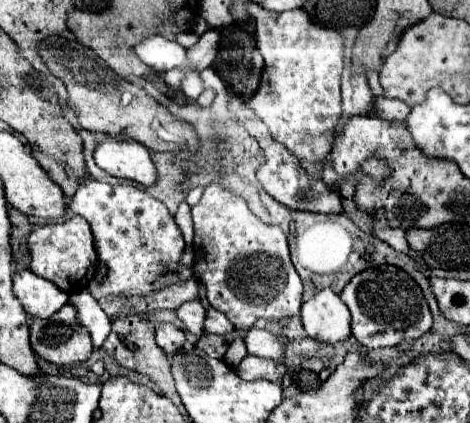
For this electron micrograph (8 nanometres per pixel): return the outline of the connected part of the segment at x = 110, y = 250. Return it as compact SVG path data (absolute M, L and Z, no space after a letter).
M93 179L77 189L69 209L89 221L97 255L109 267L107 277L101 283L93 281L87 285L87 291L91 291L95 299L101 299L103 295L147 297L163 291L171 283L193 279L193 269L179 263L185 247L181 229L167 207L145 191Z

